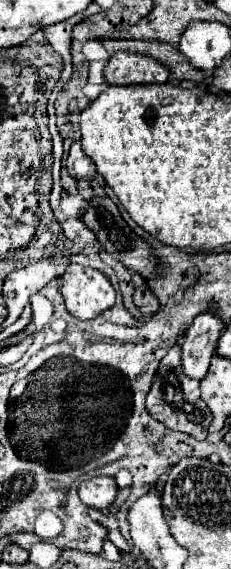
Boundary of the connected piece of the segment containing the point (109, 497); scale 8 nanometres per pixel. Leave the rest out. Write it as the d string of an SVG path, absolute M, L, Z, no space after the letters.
M94 477L80 483L80 499L92 509L108 509L118 493L118 485L112 477Z

